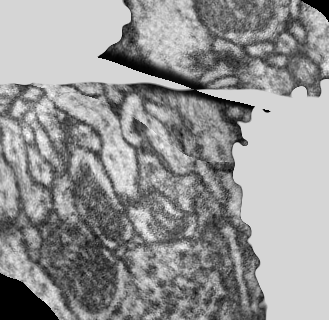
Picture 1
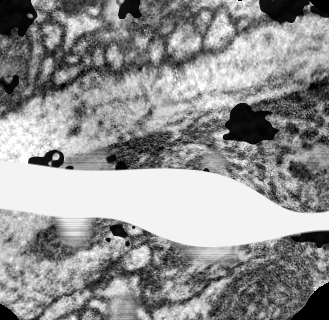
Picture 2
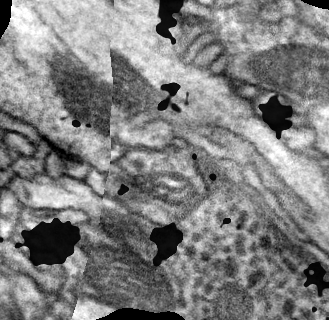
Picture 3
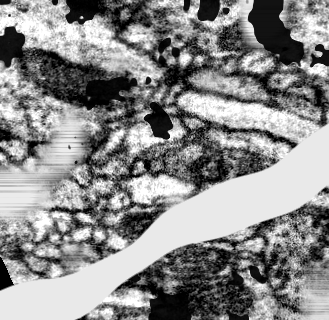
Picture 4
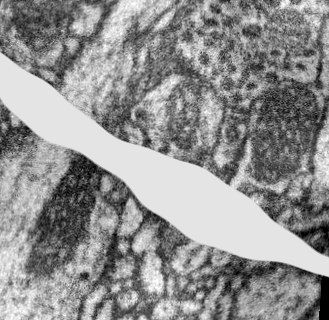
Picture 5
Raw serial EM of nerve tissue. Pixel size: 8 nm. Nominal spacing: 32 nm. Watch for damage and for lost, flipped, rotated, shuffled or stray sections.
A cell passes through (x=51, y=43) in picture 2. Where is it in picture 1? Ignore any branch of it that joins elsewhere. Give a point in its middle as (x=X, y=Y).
(x=283, y=43)

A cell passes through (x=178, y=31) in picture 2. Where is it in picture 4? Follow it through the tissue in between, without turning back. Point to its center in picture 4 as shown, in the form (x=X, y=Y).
(x=257, y=63)

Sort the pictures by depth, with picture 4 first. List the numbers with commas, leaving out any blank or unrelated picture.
4, 1, 3, 5, 2

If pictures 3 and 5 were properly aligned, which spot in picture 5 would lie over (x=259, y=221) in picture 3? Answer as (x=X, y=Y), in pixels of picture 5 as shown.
(x=207, y=3)

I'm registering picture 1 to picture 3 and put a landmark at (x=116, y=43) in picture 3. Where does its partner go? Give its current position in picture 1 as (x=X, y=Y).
(x=153, y=47)

